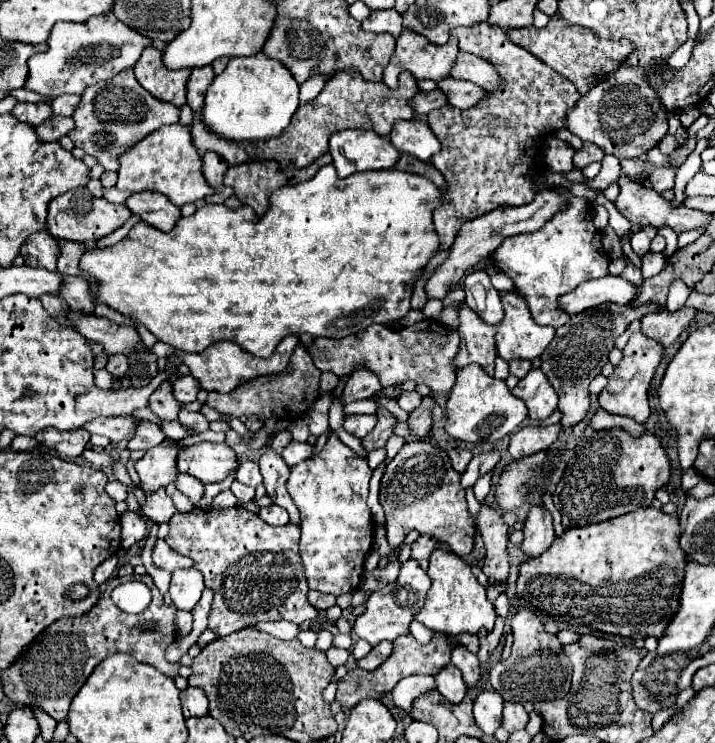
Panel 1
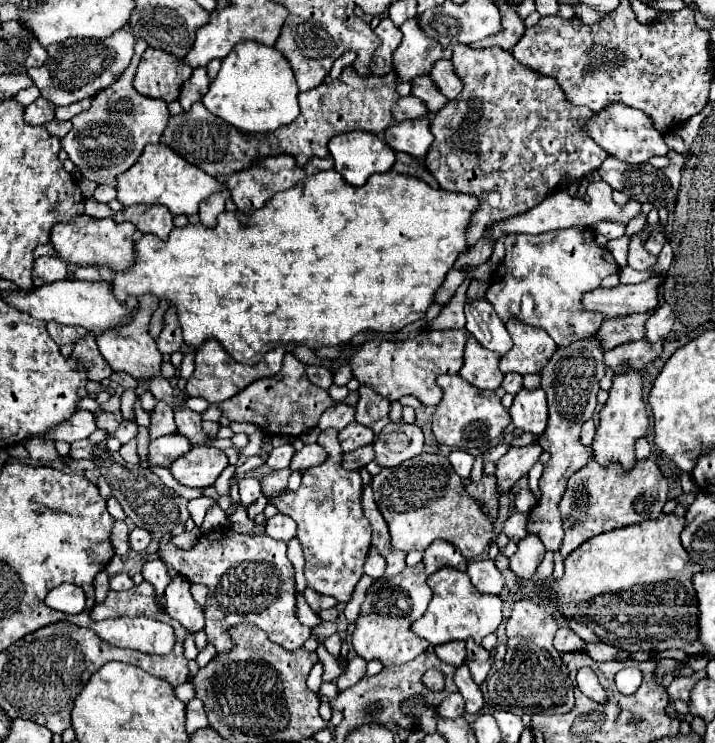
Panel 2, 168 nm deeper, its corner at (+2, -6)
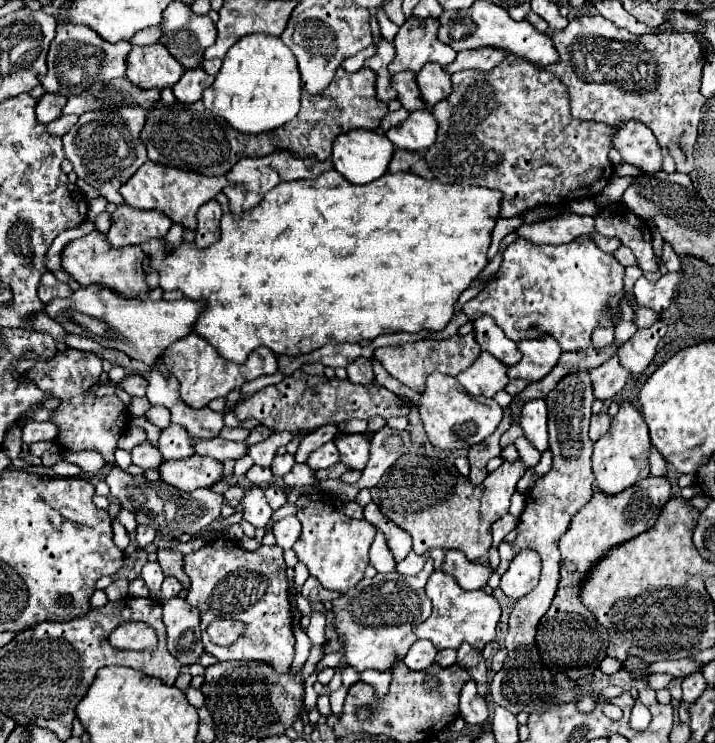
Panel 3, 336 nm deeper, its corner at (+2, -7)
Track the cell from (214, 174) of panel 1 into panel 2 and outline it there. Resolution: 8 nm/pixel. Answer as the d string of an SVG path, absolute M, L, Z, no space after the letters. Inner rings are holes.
M223 189L215 195L211 195L209 199L205 199L199 207L199 217L201 217L201 223L203 225L215 225L217 223L217 215L225 209L225 201L229 199L229 191ZM205 207L205 211L201 211ZM213 217L213 219L211 219Z

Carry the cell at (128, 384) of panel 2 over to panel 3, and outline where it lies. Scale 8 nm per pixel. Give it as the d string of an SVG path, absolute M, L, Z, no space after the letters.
M127 376L121 382L117 382L117 386L123 388L129 396L145 396L147 382L143 380L143 376Z

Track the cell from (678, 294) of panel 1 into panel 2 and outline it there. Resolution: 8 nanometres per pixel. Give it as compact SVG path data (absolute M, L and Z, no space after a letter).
M667 303L659 305L657 311L645 323L645 339L649 343L657 343L657 341L667 339L671 327L673 327L673 321L675 321L675 315L673 315L671 307Z

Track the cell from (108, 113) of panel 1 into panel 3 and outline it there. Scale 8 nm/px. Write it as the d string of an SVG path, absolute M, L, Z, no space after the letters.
M121 106L109 116L95 116L95 112L85 112L79 116L79 122L63 136L65 158L73 164L75 174L99 190L109 202L123 204L119 186L125 184L133 172L147 162L147 150L141 142L141 130L147 122L151 110L140 106Z

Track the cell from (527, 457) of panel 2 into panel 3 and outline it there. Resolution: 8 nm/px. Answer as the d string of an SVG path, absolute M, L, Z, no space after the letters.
M403 454L383 474L379 484L371 488L371 496L373 496L373 502L379 506L379 510L391 522L395 522L399 528L403 528L405 532L411 534L415 554L425 554L431 548L443 548L443 550L455 548L455 550L461 550L467 556L467 560L475 562L481 556L485 556L487 550L491 548L491 526L493 526L493 522L497 522L501 516L505 516L509 512L509 500L515 492L515 486L519 482L519 478L525 474L525 470L527 468L525 468L521 458L517 458L513 462L505 460L493 474L489 474L485 478L483 484L475 486L465 476L461 476L455 466L451 466L451 464L447 464L439 458Z

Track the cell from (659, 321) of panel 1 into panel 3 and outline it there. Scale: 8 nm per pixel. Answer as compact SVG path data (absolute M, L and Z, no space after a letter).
M617 356L609 358L605 364L591 370L591 380L595 384L595 398L599 400L615 398L629 380L629 376L631 372L627 372L627 368L621 366Z

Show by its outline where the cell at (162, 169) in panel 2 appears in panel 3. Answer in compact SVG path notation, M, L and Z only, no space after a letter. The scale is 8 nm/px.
M147 160L125 184L123 188L119 188L123 200L127 206L131 208L143 208L143 210L161 210L163 214L167 214L173 222L183 224L185 228L195 228L197 224L197 210L201 204L205 204L207 200L215 198L223 188L227 186L225 176L219 178L203 178L197 172L189 172L189 170L181 170L181 168L169 168L157 162Z

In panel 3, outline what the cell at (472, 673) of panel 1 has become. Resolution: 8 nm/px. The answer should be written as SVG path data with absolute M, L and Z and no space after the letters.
M467 680L461 690L461 716L469 724L485 724L487 722L487 702L477 694L475 680Z

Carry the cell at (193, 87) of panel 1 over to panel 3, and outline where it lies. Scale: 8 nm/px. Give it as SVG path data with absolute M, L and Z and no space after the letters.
M201 66L185 70L185 74L181 76L181 80L173 86L173 94L183 104L197 102L197 100L201 100L203 92L213 84L213 80L215 78L209 76Z

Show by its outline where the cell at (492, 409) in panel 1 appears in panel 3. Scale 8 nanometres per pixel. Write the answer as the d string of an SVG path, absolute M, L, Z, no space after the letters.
M433 372L427 378L427 388L419 400L419 414L429 442L441 450L471 448L475 444L481 444L487 436L495 432L495 428L503 420L503 408L497 402L471 396L457 382L457 378L441 372Z

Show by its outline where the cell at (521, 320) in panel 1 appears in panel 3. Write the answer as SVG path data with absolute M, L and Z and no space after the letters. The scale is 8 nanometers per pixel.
M539 336L531 340L519 340L517 342L523 358L509 366L507 376L509 378L523 378L527 382L541 380L551 372L551 368L557 364L561 356L561 348L555 338L551 336Z

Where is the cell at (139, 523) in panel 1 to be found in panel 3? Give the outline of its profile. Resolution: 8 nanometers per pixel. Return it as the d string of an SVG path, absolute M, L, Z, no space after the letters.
M137 526L137 532L135 532L135 542L137 542L137 546L145 548L145 546L149 546L153 540L155 540L155 530L153 530L153 528L149 528L149 526Z

